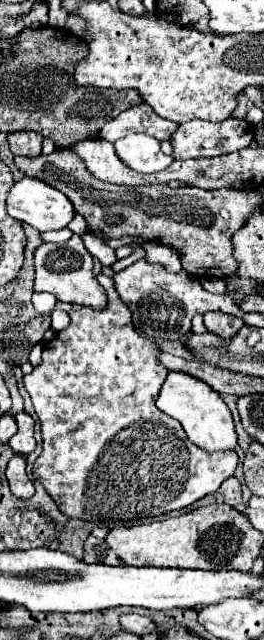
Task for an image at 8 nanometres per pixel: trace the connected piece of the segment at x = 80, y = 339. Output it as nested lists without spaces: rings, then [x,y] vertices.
[[[99,275],[97,281],[101,283],[101,287],[105,289],[107,297],[109,297],[109,305],[101,311],[97,309],[89,309],[89,307],[81,307],[77,311],[69,311],[71,317],[71,325],[65,331],[59,331],[51,341],[45,343],[43,347],[43,361],[39,367],[35,367],[29,375],[23,377],[25,389],[31,395],[35,413],[41,421],[41,435],[43,435],[43,453],[37,457],[35,465],[33,465],[33,475],[35,479],[47,489],[47,493],[53,497],[53,501],[57,503],[57,507],[61,509],[61,513],[65,513],[67,517],[75,517],[75,519],[83,519],[83,521],[133,521],[133,519],[145,519],[145,517],[155,517],[167,511],[175,511],[175,509],[183,509],[191,503],[195,503],[197,499],[205,497],[207,493],[213,493],[219,489],[219,485],[231,477],[235,473],[237,467],[237,455],[233,451],[227,453],[209,453],[199,449],[197,445],[193,445],[189,441],[189,437],[185,435],[185,431],[181,429],[179,421],[171,419],[169,415],[161,413],[155,405],[159,389],[167,377],[167,369],[163,365],[157,363],[157,345],[151,339],[143,339],[141,335],[135,333],[133,325],[131,325],[131,313],[129,309],[123,305],[123,301],[119,301],[117,291],[111,283],[111,277]]]

